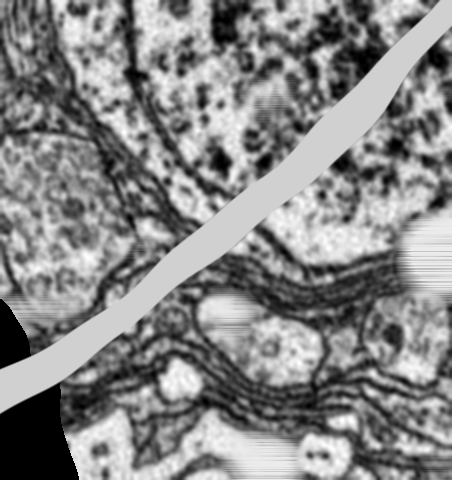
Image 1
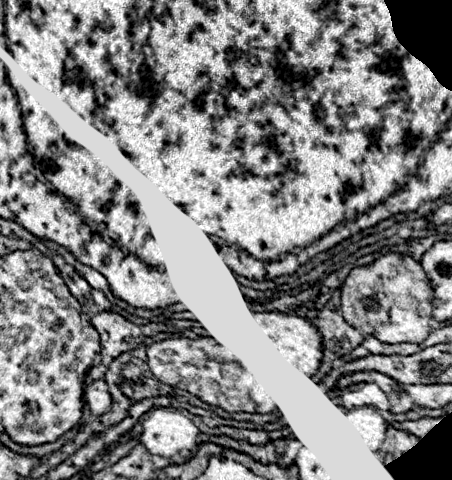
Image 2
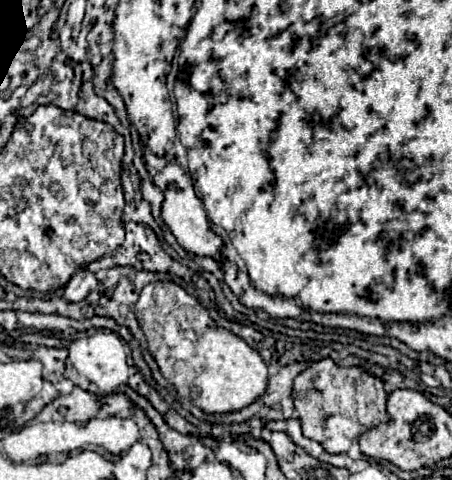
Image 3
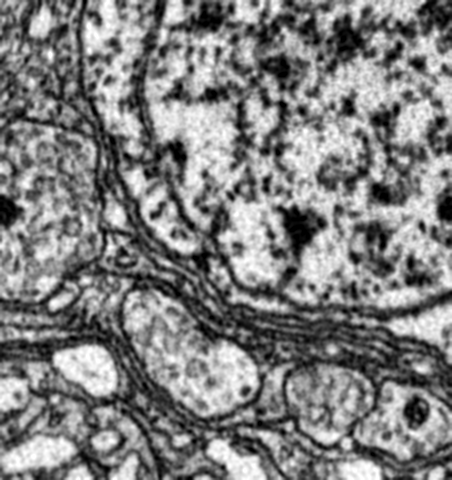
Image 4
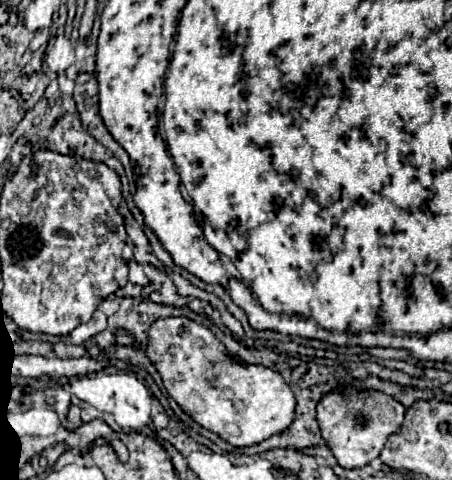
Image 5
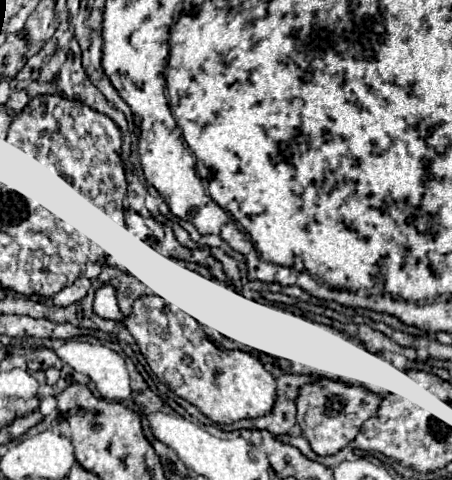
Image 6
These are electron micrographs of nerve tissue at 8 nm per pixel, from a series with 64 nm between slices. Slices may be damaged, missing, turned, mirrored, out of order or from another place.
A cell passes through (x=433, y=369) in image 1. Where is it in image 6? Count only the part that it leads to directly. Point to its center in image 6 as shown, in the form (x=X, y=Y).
(x=331, y=413)

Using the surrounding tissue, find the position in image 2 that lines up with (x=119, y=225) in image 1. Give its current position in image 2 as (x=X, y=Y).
(x=82, y=325)

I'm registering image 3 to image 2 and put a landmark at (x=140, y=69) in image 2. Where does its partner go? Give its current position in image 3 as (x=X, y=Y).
(x=290, y=63)

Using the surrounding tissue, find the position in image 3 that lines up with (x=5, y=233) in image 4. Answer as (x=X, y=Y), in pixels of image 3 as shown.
(x=24, y=222)

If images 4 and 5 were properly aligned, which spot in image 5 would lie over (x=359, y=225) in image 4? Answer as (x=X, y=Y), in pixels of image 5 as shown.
(x=384, y=244)

